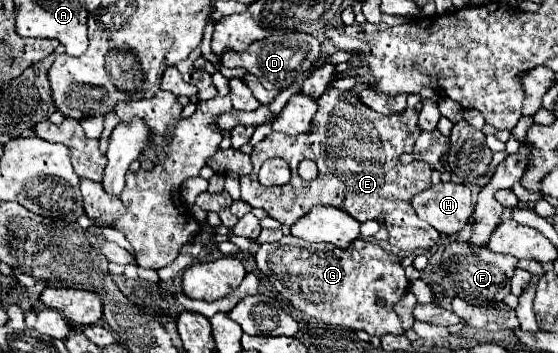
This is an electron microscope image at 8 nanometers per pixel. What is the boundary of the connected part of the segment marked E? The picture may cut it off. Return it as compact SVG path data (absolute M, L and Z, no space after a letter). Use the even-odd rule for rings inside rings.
M327 88L321 98L317 98L319 110L311 122L317 136L273 136L273 132L255 144L251 154L253 172L241 176L241 198L253 208L265 210L271 218L281 224L293 226L303 218L313 206L335 206L357 218L359 222L385 216L385 226L389 230L389 244L405 252L429 250L439 242L439 232L431 226L423 226L411 206L411 198L431 186L431 168L425 162L401 164L399 156L411 152L415 140L421 134L417 124L419 112L405 108L397 114L377 114L373 108L365 106L359 100L359 94L353 90ZM279 156L289 162L293 178L285 186L265 188L257 180L259 166L267 160ZM309 158L317 164L319 176L313 182L301 180L297 174L297 164Z

